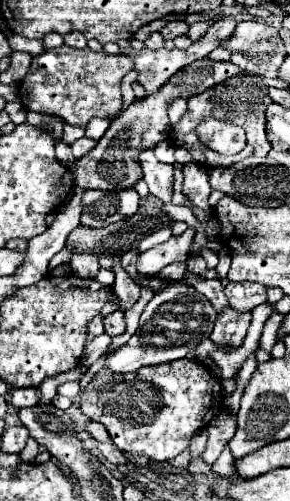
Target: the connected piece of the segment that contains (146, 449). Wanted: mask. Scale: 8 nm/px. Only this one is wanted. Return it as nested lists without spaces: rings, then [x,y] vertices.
[[[182,358],[162,366],[148,366],[134,374],[114,374],[102,368],[80,398],[82,412],[106,426],[112,442],[134,456],[172,460],[190,446],[192,436],[206,428],[222,410],[222,386],[202,362]]]

